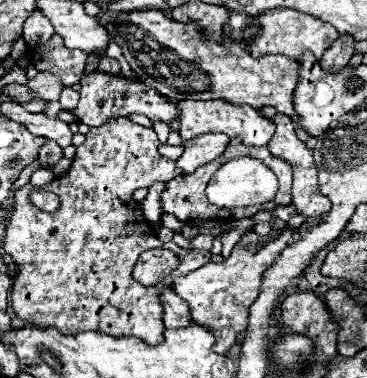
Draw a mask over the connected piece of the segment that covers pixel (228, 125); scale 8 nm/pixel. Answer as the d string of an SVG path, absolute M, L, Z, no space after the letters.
M180 101L178 109L180 109L180 117L176 121L180 123L178 131L184 141L202 133L226 133L228 137L242 137L244 145L260 147L260 145L268 145L276 129L272 121L262 117L250 105L232 105L230 101Z

